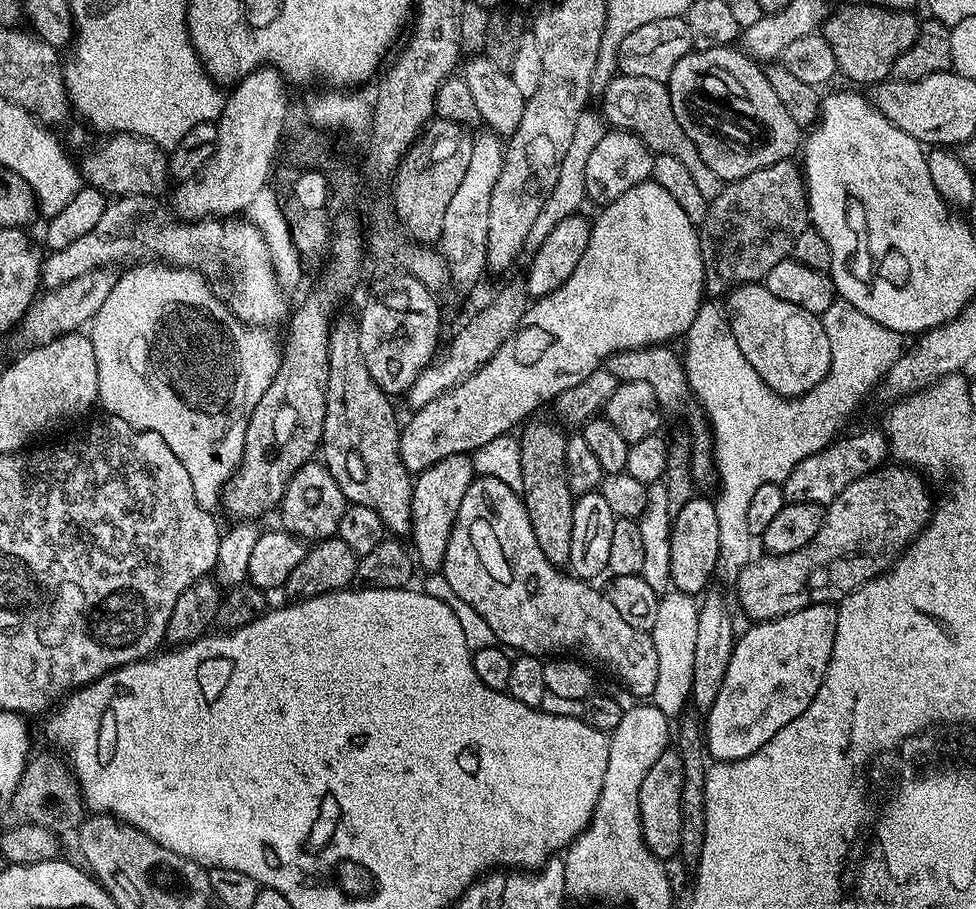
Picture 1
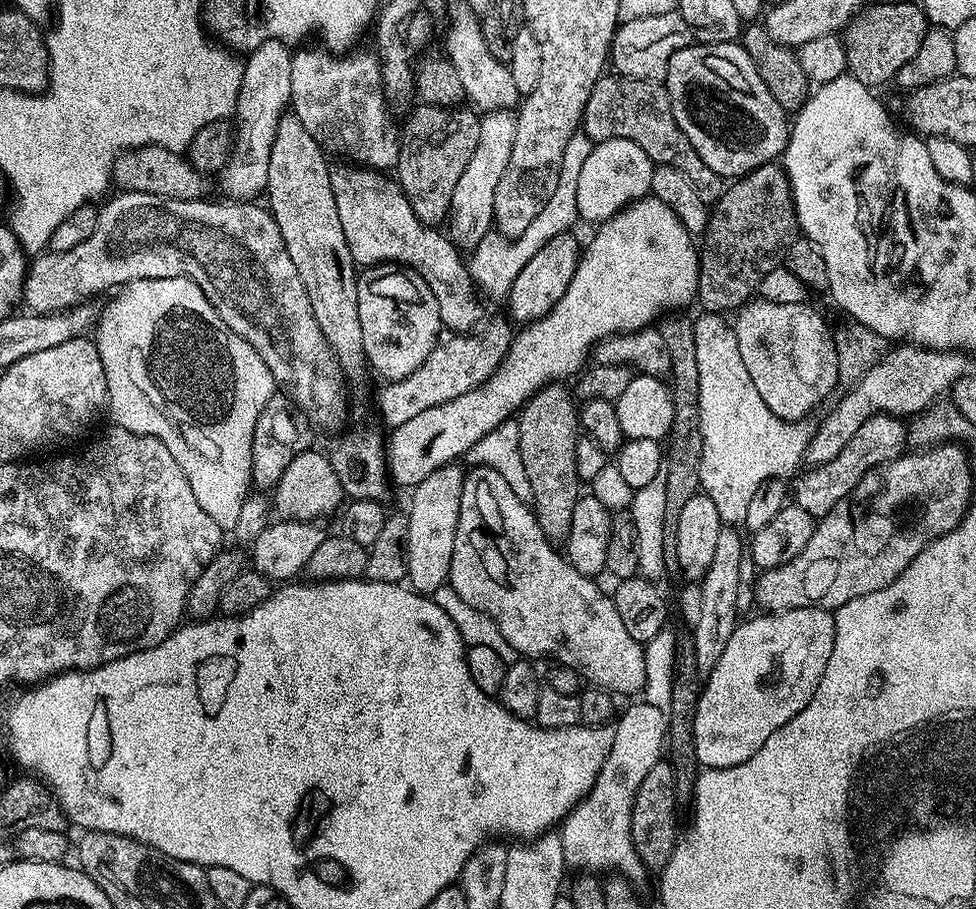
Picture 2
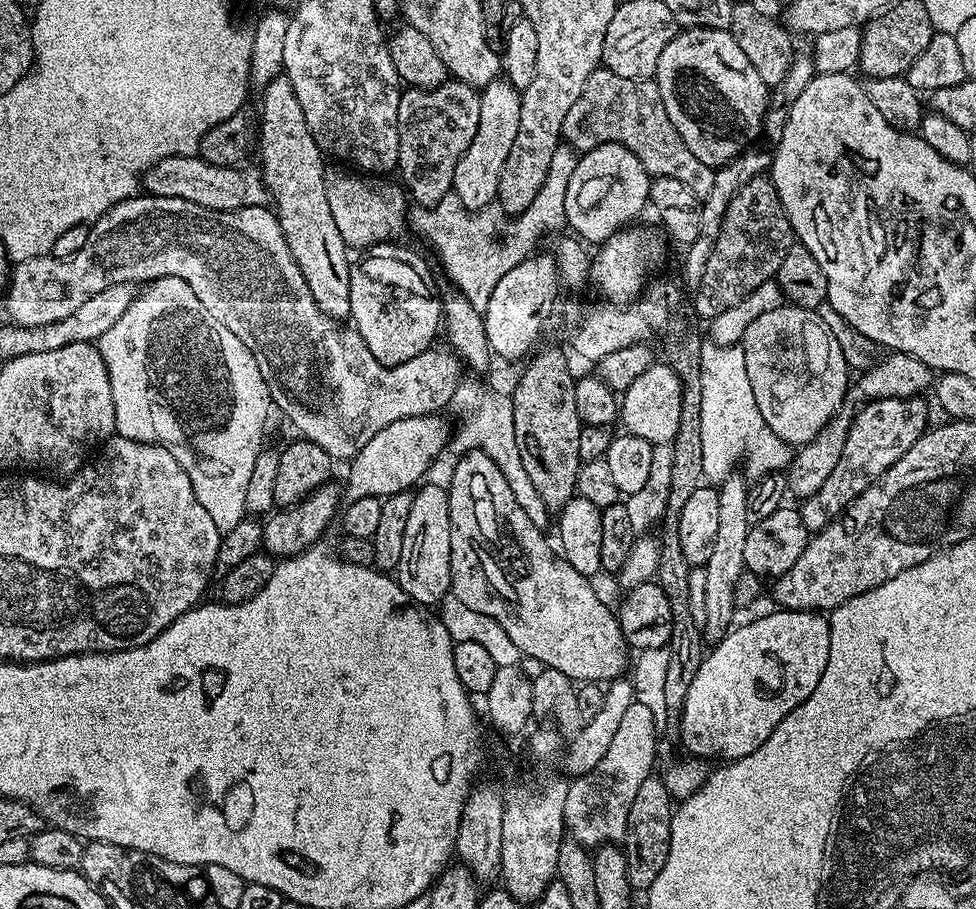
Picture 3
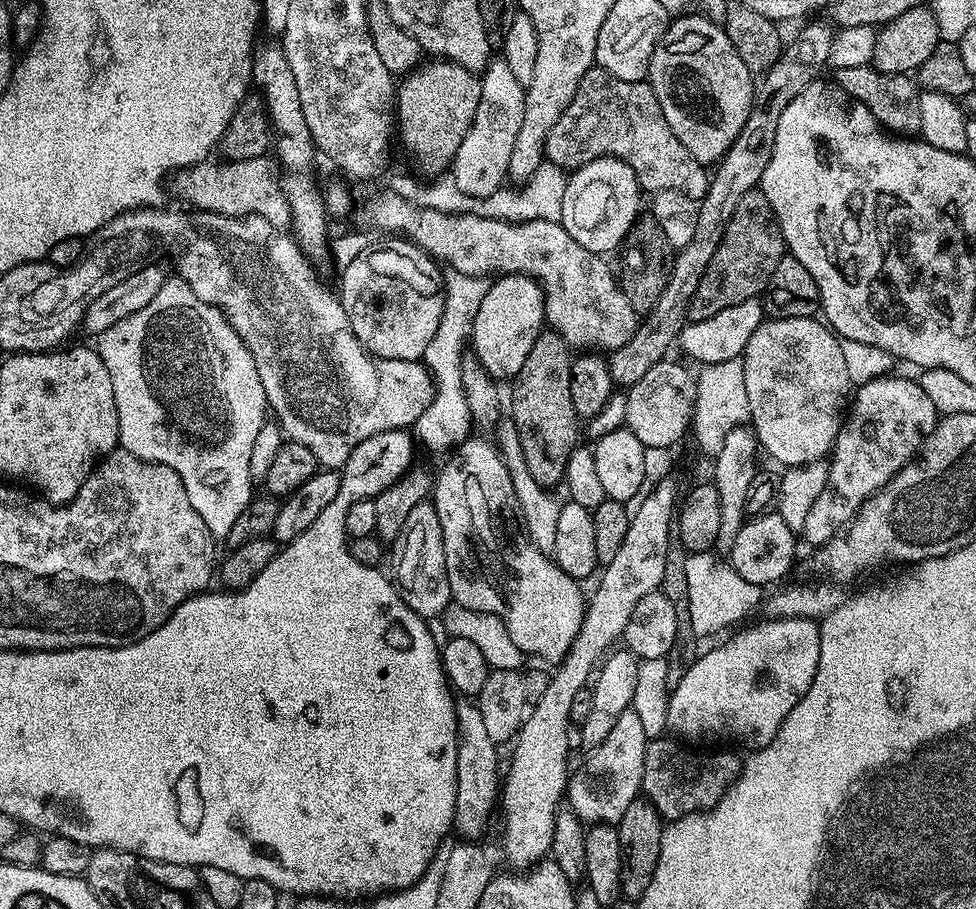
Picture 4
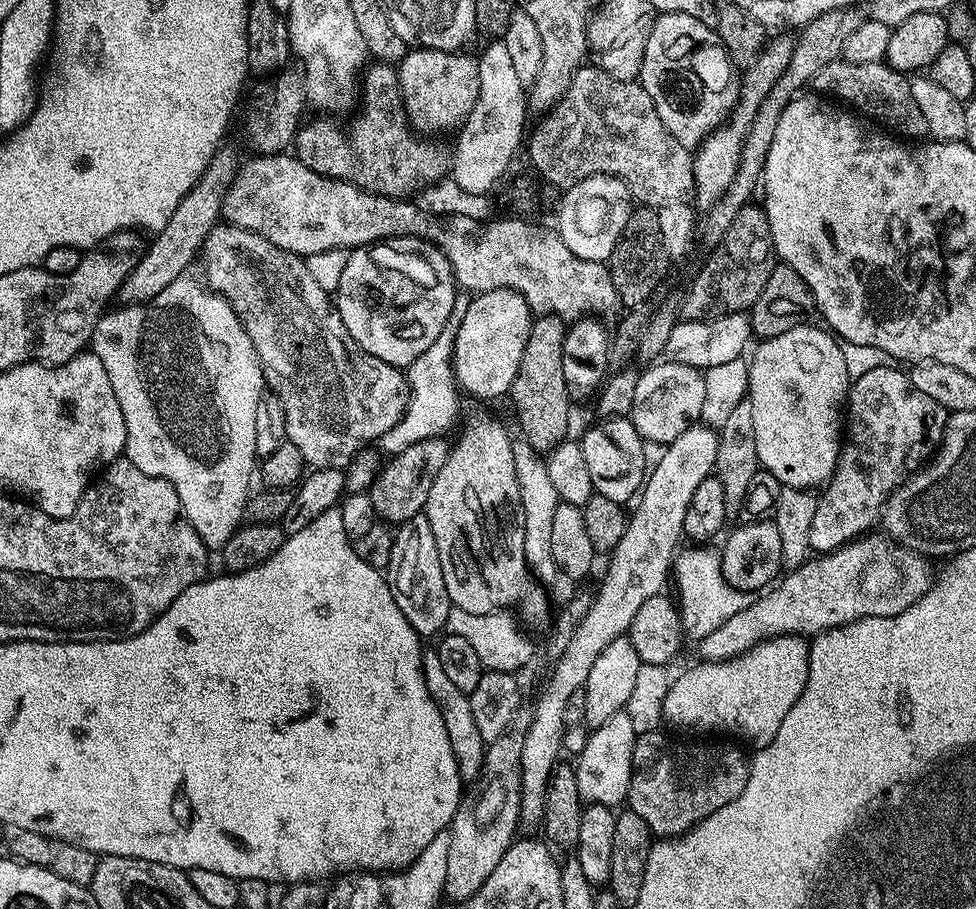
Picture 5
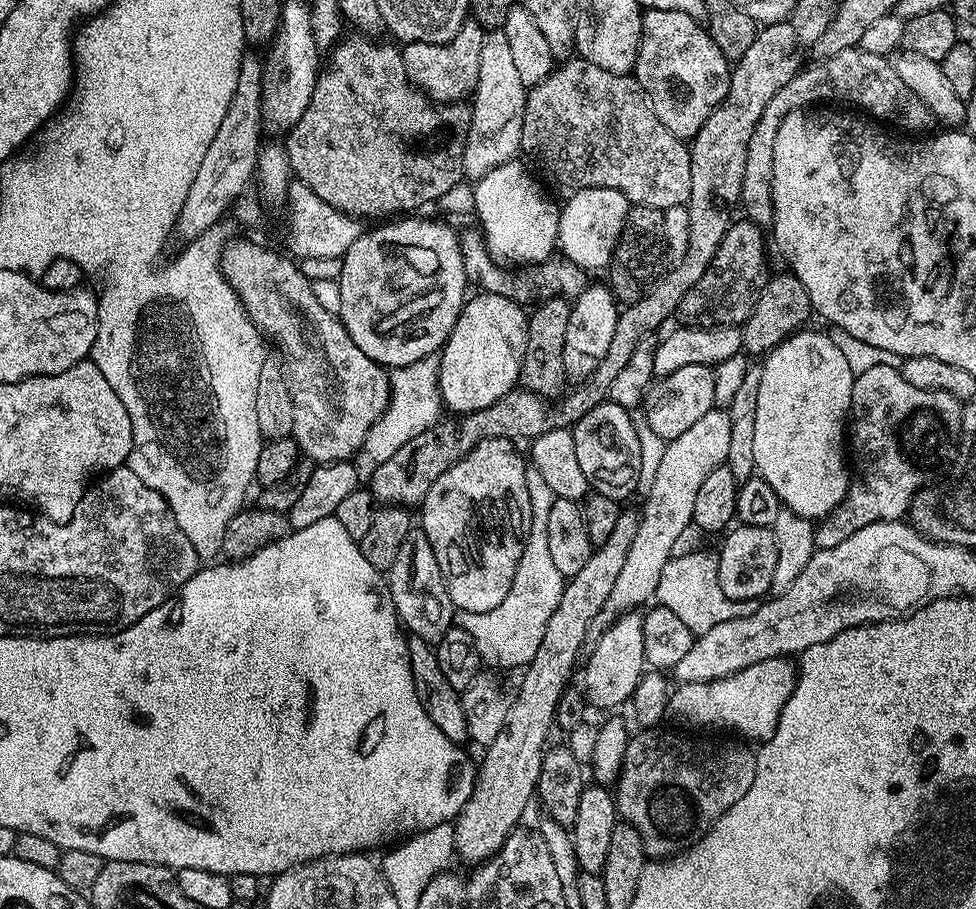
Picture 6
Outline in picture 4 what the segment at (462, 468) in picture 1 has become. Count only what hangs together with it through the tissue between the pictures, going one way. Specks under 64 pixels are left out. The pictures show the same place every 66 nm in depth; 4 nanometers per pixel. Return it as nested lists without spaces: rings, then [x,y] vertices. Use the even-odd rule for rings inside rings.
[[[430,502],[414,506],[410,518],[400,531],[396,548],[396,576],[394,583],[400,593],[402,602],[414,610],[425,622],[443,617],[448,605],[453,603],[450,582],[446,574],[446,554],[442,550],[442,526],[438,522],[436,507]]]

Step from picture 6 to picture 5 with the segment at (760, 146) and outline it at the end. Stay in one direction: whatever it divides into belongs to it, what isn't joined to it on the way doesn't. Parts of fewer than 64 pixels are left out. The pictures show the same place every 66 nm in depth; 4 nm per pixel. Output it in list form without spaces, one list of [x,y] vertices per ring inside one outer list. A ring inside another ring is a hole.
[[[841,58],[822,66],[822,70],[818,70],[812,79],[811,87],[817,93],[827,94],[829,97],[837,96],[838,99],[845,100],[845,102],[840,101],[845,105],[853,104],[848,106],[873,121],[881,120],[882,123],[897,128],[892,130],[899,133],[901,137],[928,136],[928,123],[918,102],[914,100],[911,79],[905,73],[899,72],[897,68],[891,68],[887,62],[850,62]]]

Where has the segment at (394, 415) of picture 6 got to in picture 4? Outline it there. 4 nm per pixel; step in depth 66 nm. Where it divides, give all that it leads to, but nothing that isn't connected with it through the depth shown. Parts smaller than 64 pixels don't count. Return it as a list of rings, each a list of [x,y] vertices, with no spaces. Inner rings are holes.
[[[452,272],[448,274],[448,277],[446,275],[443,277],[442,318],[438,322],[438,330],[434,330],[434,338],[430,338],[430,346],[426,346],[422,357],[424,367],[432,375],[436,393],[432,395],[430,406],[426,406],[426,410],[416,419],[414,425],[415,439],[419,443],[421,440],[432,452],[445,451],[444,453],[447,453],[463,444],[469,435],[468,424],[473,423],[473,418],[462,386],[460,358],[469,343],[472,335],[472,319],[474,314],[478,314],[478,306],[482,306],[482,298],[486,298],[488,285],[487,279],[478,276],[463,276],[461,272]]]

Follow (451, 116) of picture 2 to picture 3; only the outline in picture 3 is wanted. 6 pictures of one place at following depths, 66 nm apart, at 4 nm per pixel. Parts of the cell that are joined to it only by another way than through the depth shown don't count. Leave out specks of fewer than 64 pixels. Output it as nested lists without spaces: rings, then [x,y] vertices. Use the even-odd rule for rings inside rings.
[[[449,78],[437,88],[408,86],[401,91],[398,102],[398,173],[407,195],[417,205],[431,206],[452,192],[454,170],[478,130],[479,113],[480,92],[461,80]]]

